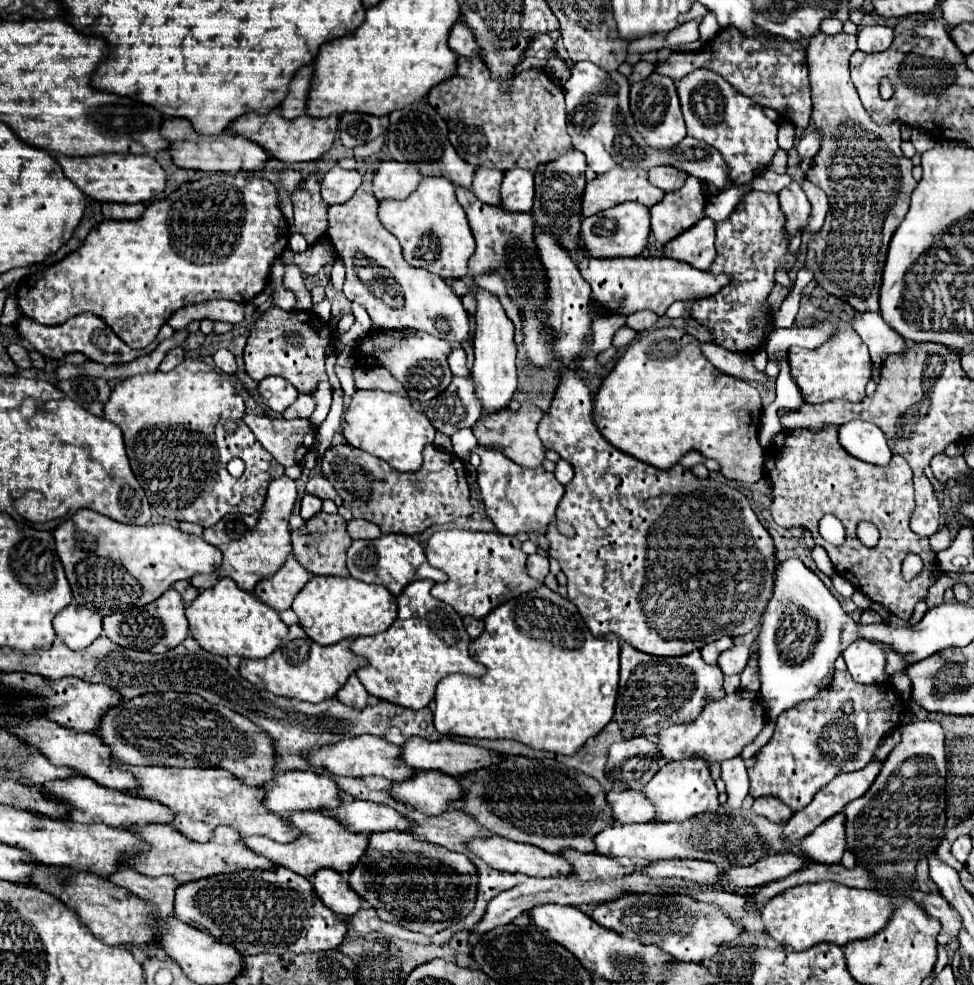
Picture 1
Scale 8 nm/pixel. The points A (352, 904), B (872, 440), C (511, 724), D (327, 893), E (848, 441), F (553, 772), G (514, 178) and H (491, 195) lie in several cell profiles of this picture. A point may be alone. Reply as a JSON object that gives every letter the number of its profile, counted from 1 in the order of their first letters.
{"A":1,"B":2,"C":3,"D":1,"E":2,"F":4,"G":5,"H":6}

